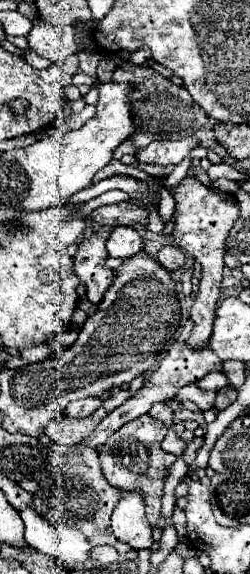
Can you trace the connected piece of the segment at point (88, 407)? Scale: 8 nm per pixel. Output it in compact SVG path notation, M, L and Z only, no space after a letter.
M86 397L86 399L74 399L68 403L66 407L66 415L68 417L88 417L90 413L94 413L98 407L102 405L102 401L98 397Z

